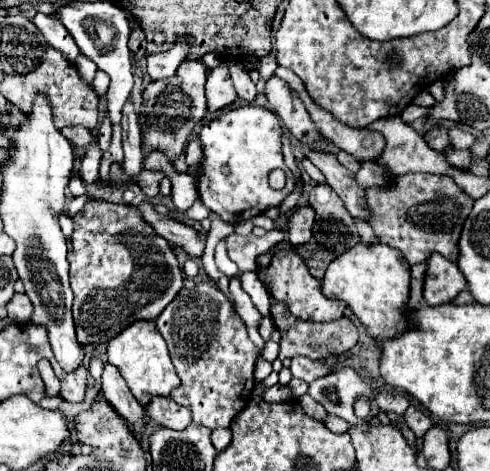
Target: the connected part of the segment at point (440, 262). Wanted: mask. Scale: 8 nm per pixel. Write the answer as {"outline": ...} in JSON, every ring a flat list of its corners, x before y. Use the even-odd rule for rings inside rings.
{"outline":[[431,254,427,264,429,268,425,276,423,296,429,306,451,302,467,286,467,280,459,272,457,264,451,260,445,260,441,254]]}

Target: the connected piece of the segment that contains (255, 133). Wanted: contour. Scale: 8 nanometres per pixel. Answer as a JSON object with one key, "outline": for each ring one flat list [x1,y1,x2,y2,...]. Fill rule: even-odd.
{"outline":[[243,106,223,110,223,114,201,128,203,162,199,176,199,196,203,204,219,214,229,224,239,224,279,206,295,188,295,176,283,162,281,154,281,124,279,118,261,106],[281,168,287,174,283,190,269,186,269,172]]}

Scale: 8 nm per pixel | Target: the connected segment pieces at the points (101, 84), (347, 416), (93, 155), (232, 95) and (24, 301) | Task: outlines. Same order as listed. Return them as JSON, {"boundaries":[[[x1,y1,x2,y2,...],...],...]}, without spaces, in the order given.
{"boundaries":[[[97,72,95,78,93,78,93,90,95,94,101,98,107,94,107,88,109,88,109,76,105,72]],[[339,368,323,378,317,378,309,384,309,394,323,404,327,414,335,414,349,424,361,424,365,420,357,418,353,412,355,400,361,396,375,398,375,392,365,384,353,368]],[[87,152,85,158,81,160,81,170,79,176,85,184,93,184,99,176,99,154,97,152]],[[225,64,209,70,207,76,207,110,215,112,231,106,237,100,237,92,233,88,229,68]],[[15,294,5,308,7,308,7,314,13,320,17,320,17,324,27,324,29,316,31,316,31,310,33,310,27,294]]]}

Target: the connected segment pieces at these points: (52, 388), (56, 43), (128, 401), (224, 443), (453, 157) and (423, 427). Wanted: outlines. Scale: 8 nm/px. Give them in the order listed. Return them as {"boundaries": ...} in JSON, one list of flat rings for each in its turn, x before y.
{"boundaries":[[[46,359,40,360,37,367,45,385,46,396,53,397,60,395,60,381,55,376,50,362]],[[37,14,33,18,35,26,43,32,43,36,49,40,49,44,53,48,57,48,59,52,63,52,63,56,67,60,75,60,79,56,79,48,75,44,75,40,69,36,69,32,65,32,63,24,57,22,55,16,45,16,45,14]],[[105,364,103,376,103,396,105,400,111,402,111,406,125,418,125,422,133,428,135,436,141,436,145,432,147,426,147,412,145,408,131,396,125,380,121,380,121,376,117,376,117,368,113,364]],[[213,430,211,442,213,442,213,446,215,446,217,452,225,450,229,446,229,442,231,442,231,430]],[[451,148,449,152,445,152,445,156,449,158,449,162,453,166,459,166,459,168,469,168,469,164,471,164,471,152,469,150,455,150,455,148]],[[409,406,407,412,405,412,405,420,409,424,409,428,415,432,415,436,423,436,435,422,431,416,427,416,423,410,415,408,415,406]]]}

